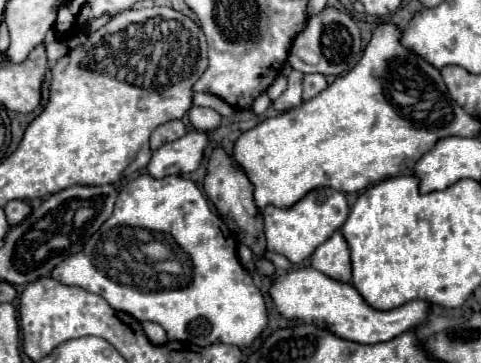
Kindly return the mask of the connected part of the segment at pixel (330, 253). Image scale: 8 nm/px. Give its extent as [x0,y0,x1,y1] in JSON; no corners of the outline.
[311,231,351,283]

